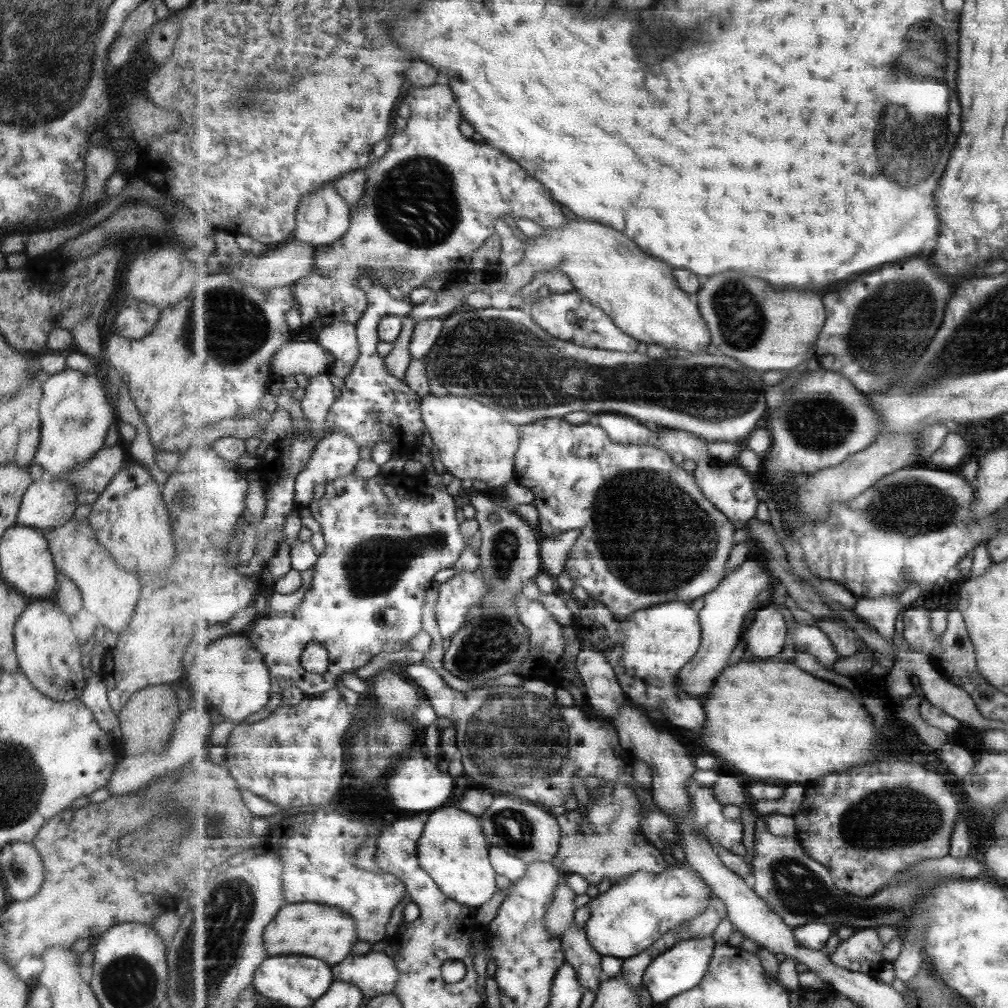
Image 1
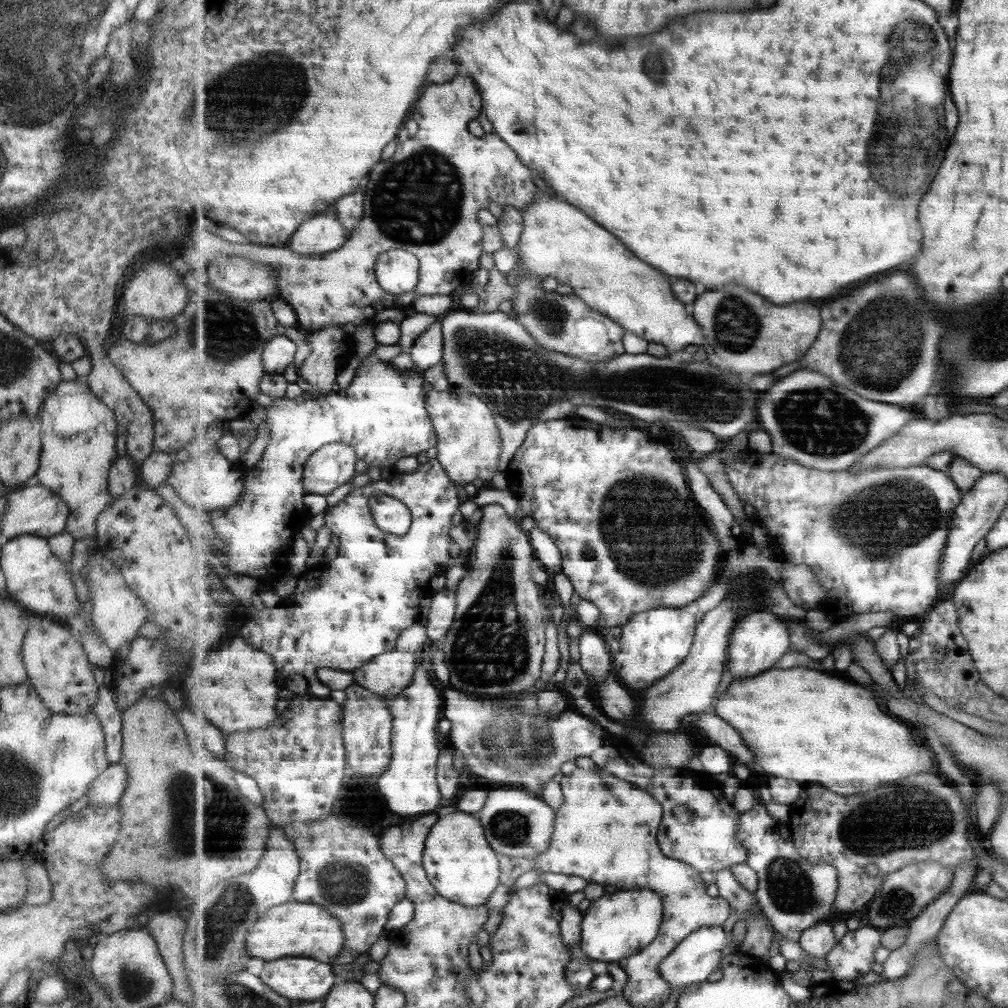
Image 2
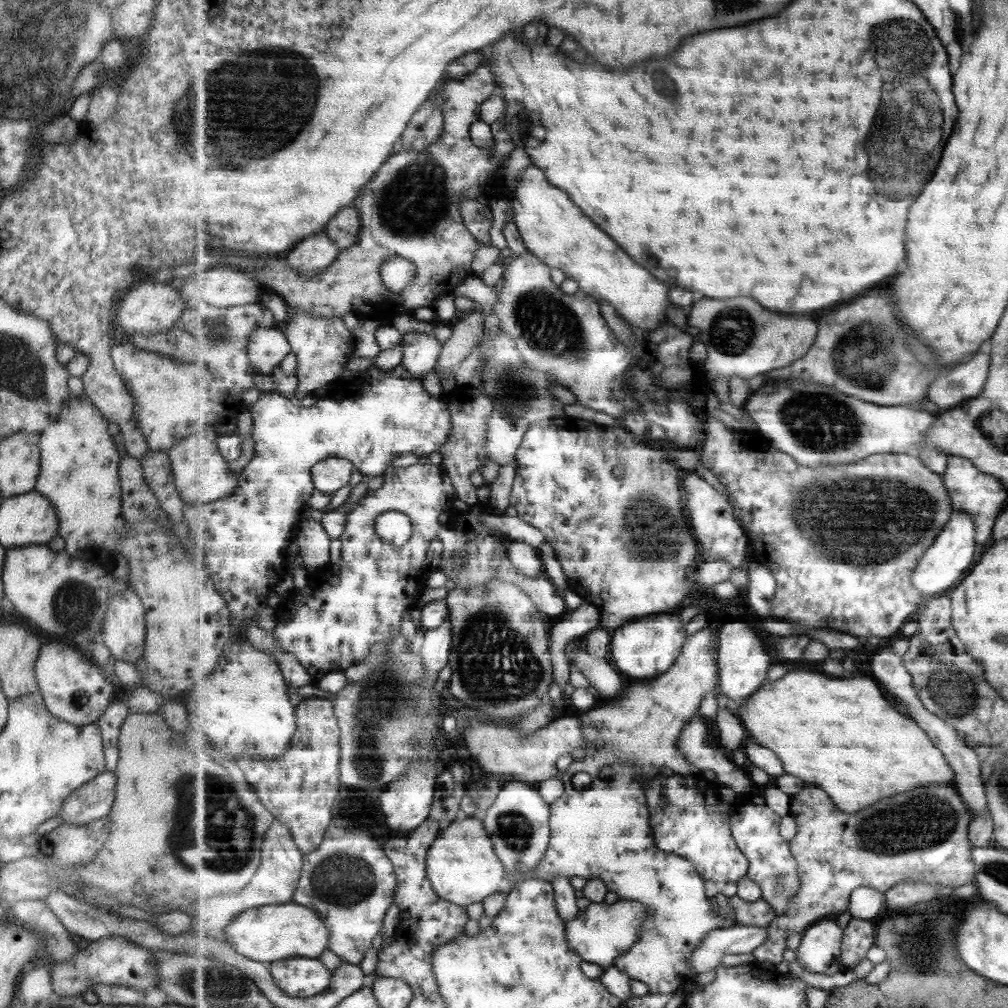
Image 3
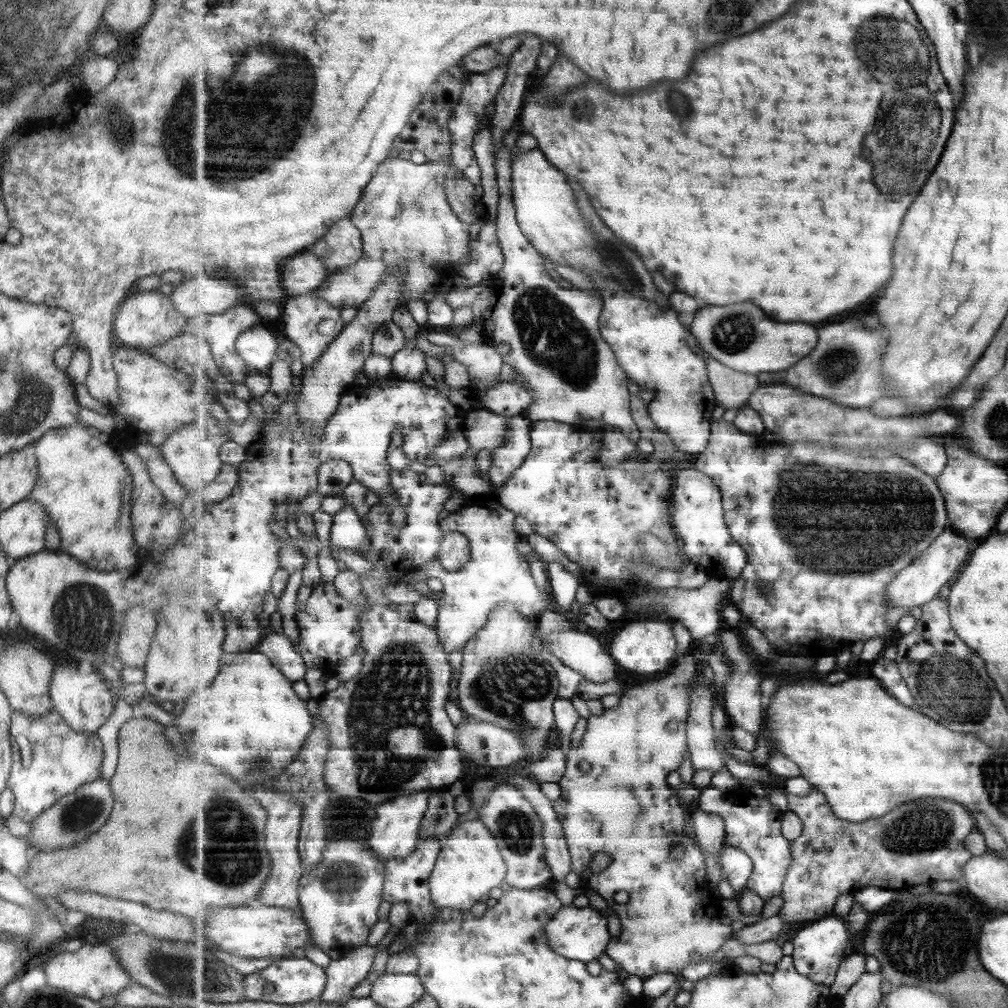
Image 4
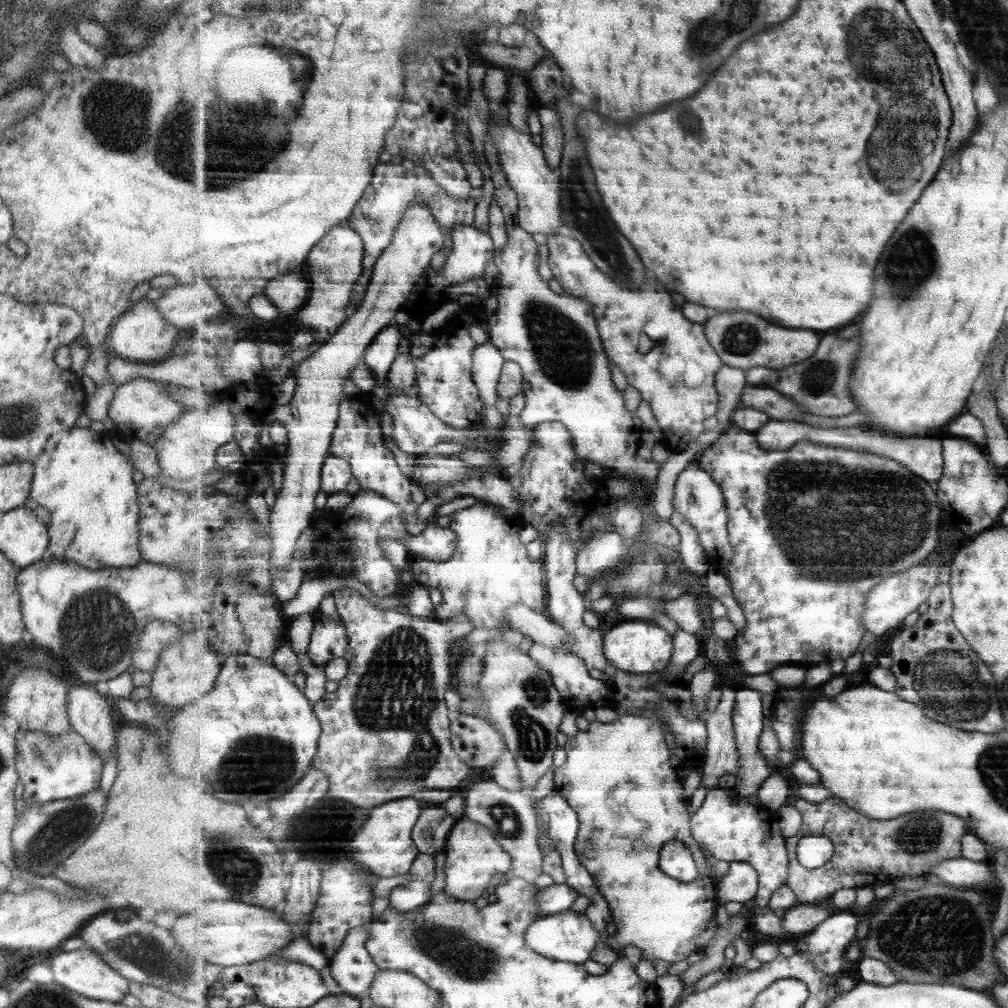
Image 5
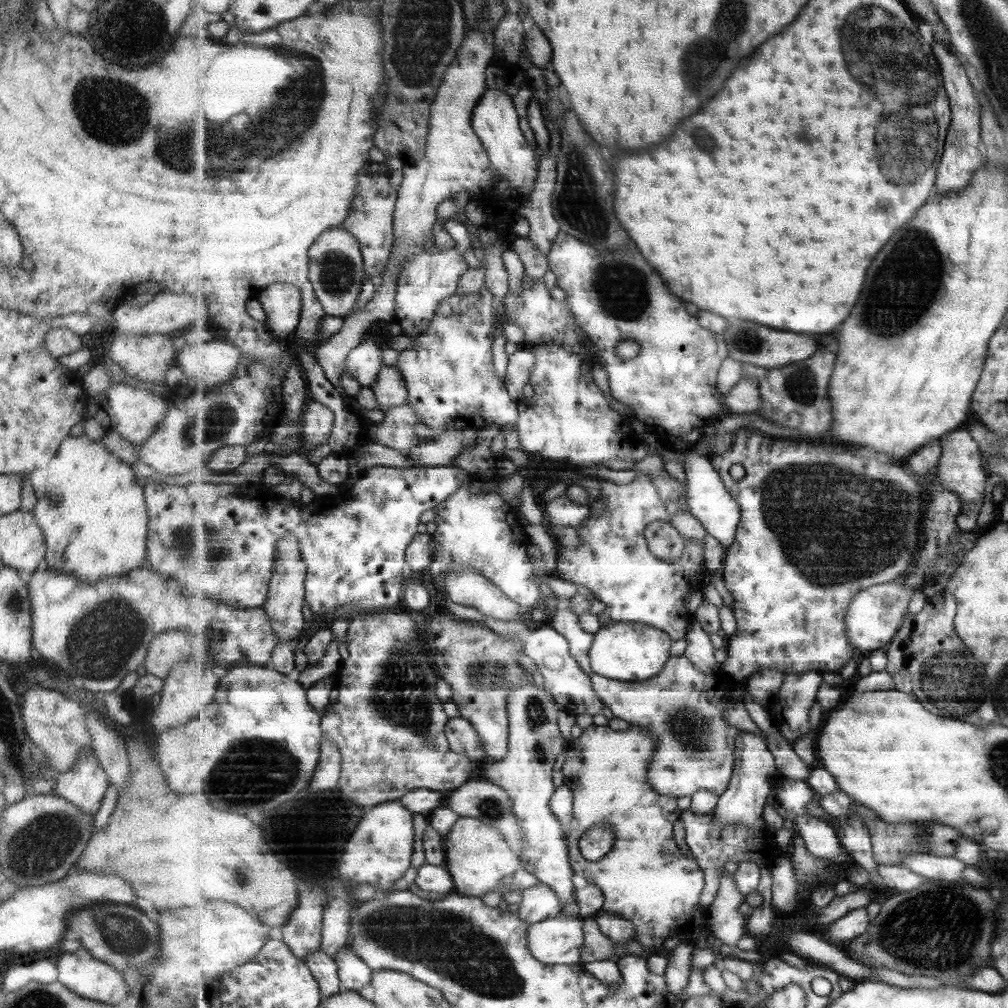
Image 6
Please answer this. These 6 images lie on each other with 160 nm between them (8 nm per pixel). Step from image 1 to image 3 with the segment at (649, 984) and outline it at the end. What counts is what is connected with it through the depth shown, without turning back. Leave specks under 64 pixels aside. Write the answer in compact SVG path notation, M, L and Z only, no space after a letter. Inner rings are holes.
M735 924L712 930L693 952L689 965L696 975L704 972L717 972L723 958L731 954L753 954L756 948L768 937L767 928Z

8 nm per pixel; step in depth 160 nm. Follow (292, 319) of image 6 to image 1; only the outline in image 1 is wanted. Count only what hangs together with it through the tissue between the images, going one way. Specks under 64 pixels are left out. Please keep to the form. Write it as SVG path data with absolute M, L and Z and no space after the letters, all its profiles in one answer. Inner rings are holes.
M326 182L311 194L305 194L298 208L298 225L293 239L313 246L330 245L348 233L352 210L346 198L336 187L336 182Z

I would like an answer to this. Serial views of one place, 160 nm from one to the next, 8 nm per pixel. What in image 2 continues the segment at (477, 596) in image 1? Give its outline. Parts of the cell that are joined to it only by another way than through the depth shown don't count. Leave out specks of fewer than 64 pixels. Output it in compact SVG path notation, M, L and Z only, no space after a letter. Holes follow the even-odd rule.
M457 588L439 590L431 599L427 625L428 635L431 641L444 642L447 633L454 625L455 614L457 614Z

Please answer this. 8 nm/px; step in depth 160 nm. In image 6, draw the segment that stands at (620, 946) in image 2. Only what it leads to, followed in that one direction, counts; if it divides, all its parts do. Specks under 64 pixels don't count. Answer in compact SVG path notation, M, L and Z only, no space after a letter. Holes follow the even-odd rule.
M558 913L529 927L528 945L535 959L547 965L582 963L586 944L585 922L569 913Z

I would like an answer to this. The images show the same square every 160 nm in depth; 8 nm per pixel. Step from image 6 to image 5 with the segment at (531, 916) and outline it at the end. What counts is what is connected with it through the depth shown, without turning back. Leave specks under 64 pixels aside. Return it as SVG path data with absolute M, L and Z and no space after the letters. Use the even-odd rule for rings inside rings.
M553 883L551 886L541 889L538 896L540 916L559 914L570 911L571 906L578 900L580 892L571 885Z

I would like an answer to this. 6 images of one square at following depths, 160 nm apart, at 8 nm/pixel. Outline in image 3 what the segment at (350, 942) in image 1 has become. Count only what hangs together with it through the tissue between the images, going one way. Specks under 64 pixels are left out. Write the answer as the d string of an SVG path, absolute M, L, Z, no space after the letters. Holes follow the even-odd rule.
M291 902L253 908L247 914L241 914L229 925L223 940L232 944L233 950L245 958L273 964L298 957L319 959L330 948L331 935L330 928L317 911Z

